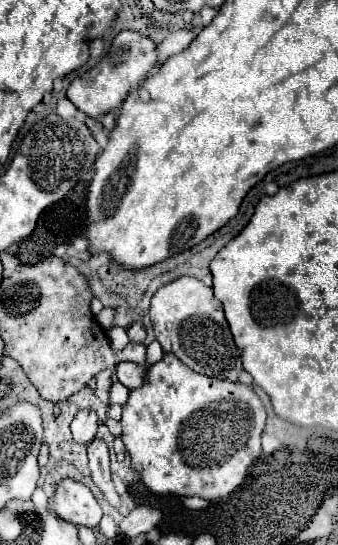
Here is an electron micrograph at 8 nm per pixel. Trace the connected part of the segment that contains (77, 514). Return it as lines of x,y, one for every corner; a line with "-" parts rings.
63,480
55,488
55,496
51,498
51,510
75,526
97,528
103,518
103,510
93,492
85,484
75,480

